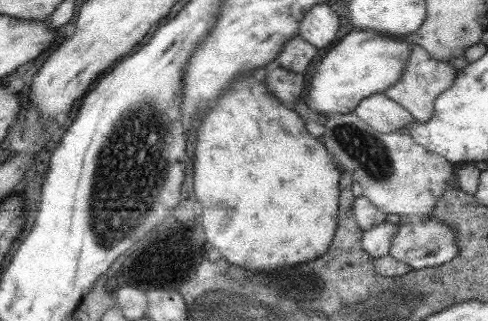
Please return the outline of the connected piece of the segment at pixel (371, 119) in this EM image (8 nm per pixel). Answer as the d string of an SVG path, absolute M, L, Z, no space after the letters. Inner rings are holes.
M385 93L374 94L363 99L354 110L369 127L382 133L395 132L409 126L413 115Z

